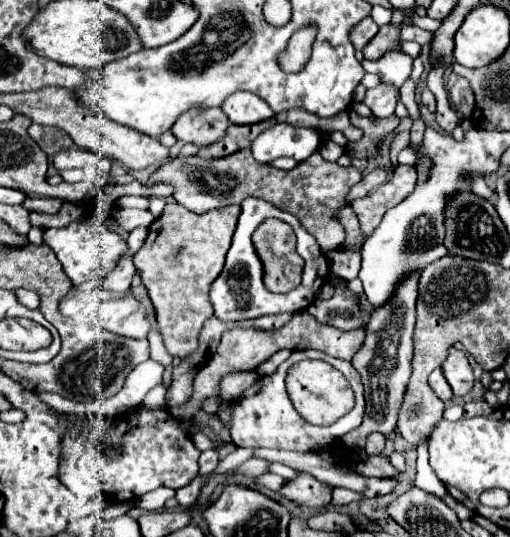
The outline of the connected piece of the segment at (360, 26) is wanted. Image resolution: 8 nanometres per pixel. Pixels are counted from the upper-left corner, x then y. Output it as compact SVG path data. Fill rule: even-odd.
M366 16L364 20L360 20L360 22L350 30L350 42L354 44L356 50L362 50L362 48L376 36L378 30L380 30L378 24L376 24L370 16Z

